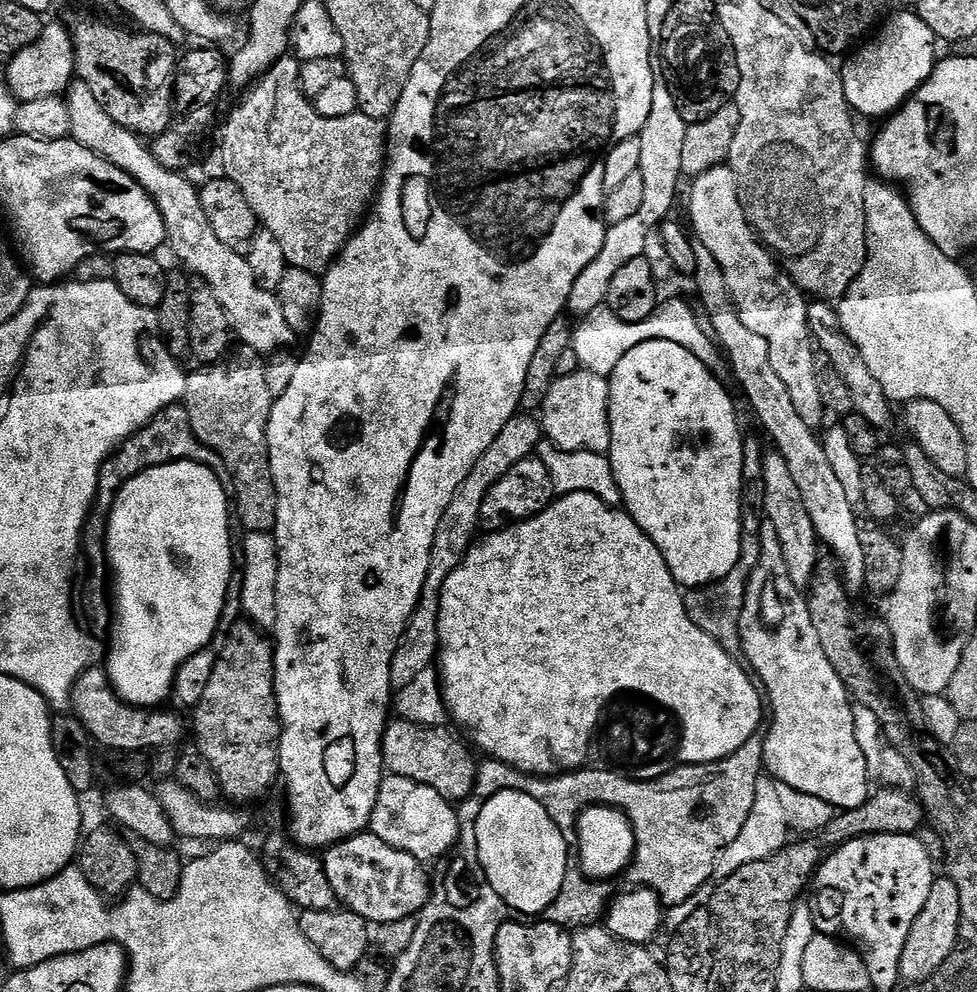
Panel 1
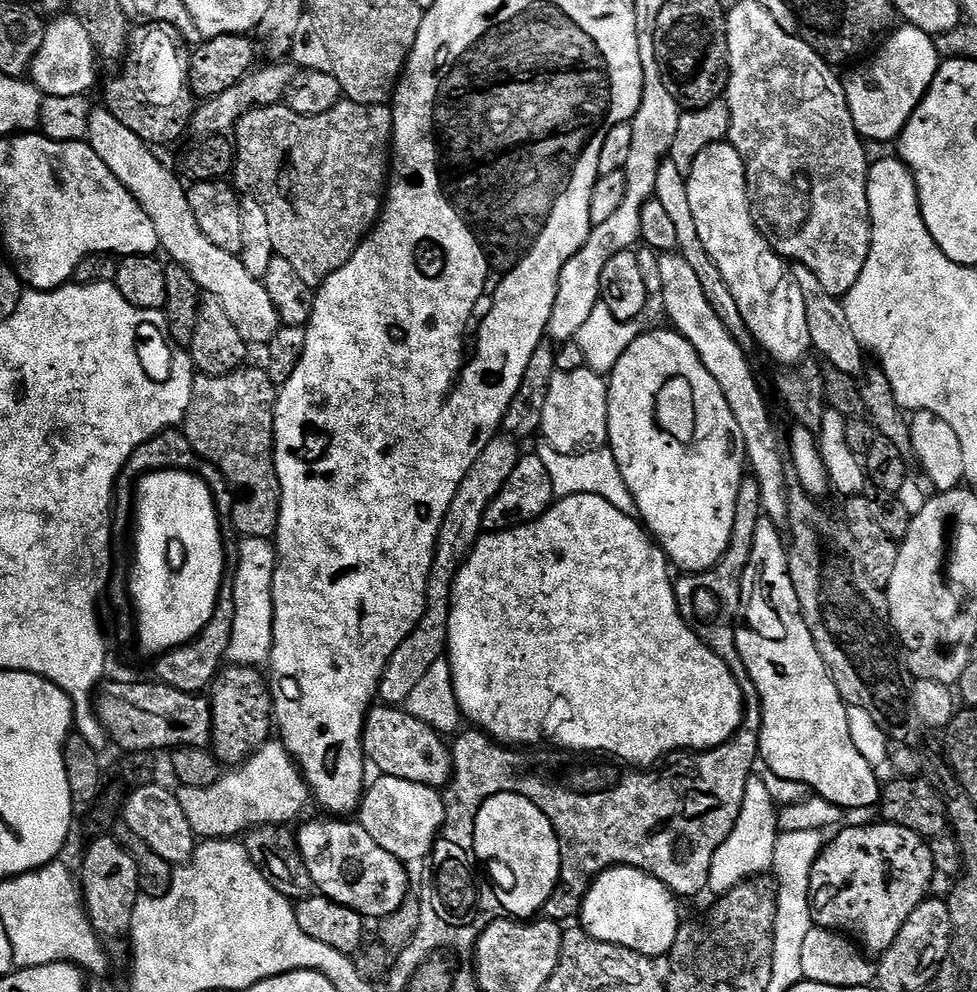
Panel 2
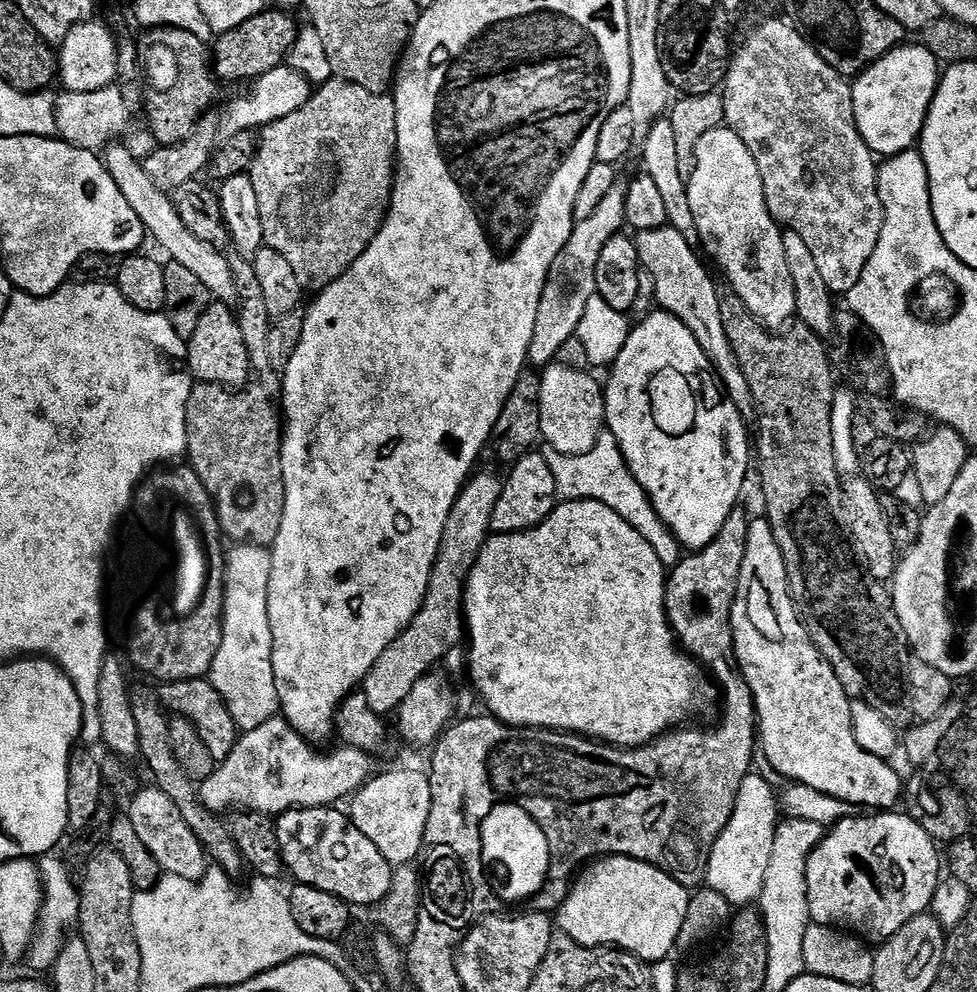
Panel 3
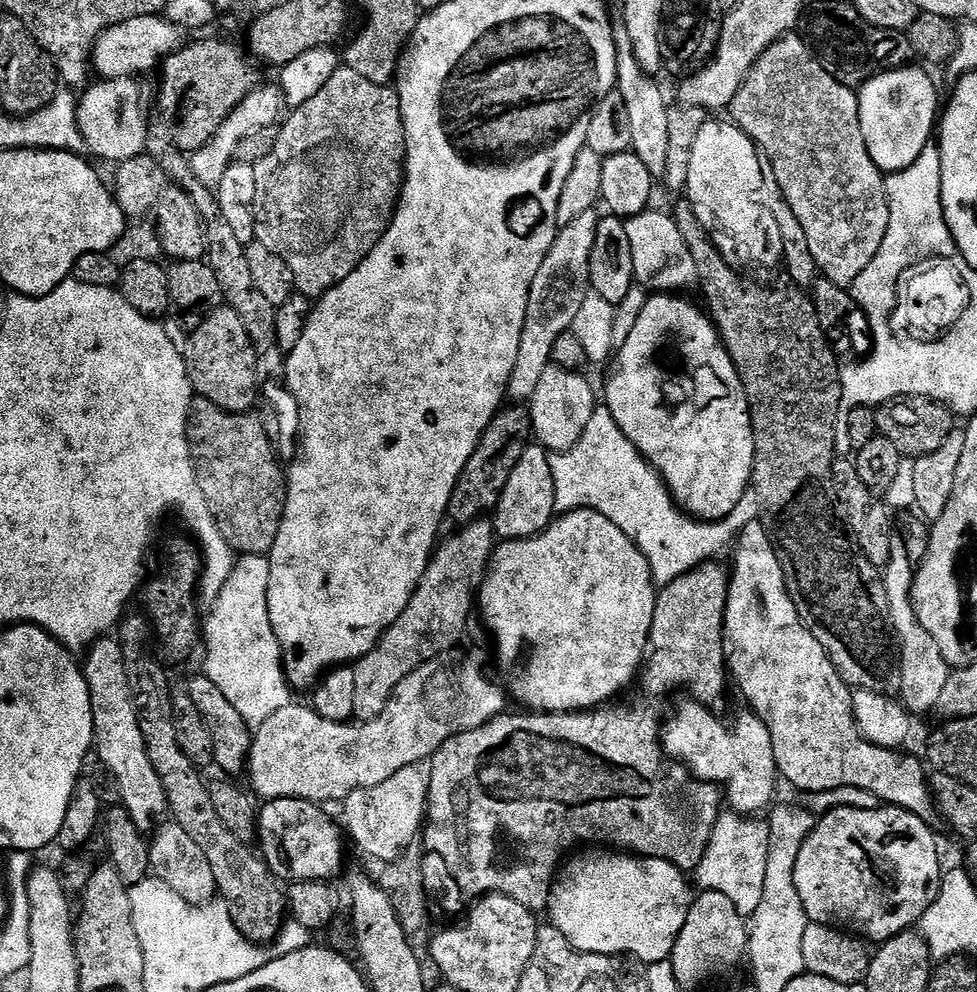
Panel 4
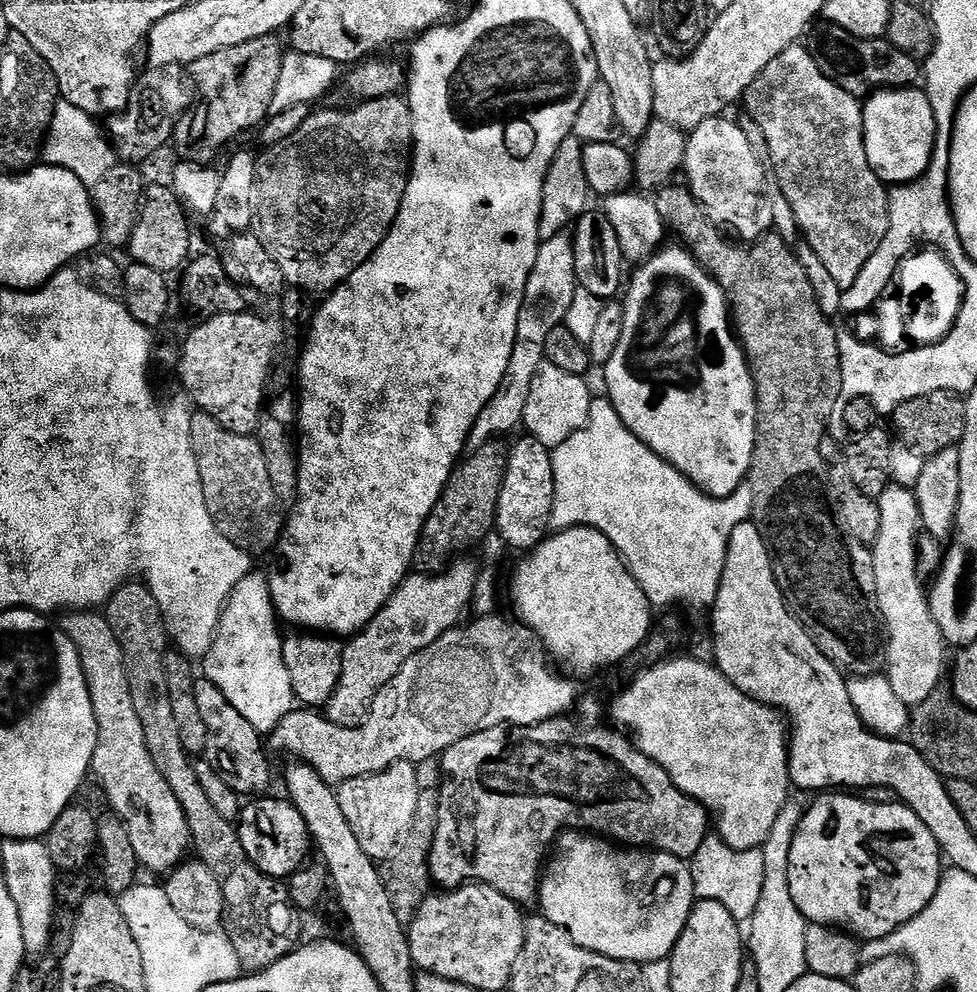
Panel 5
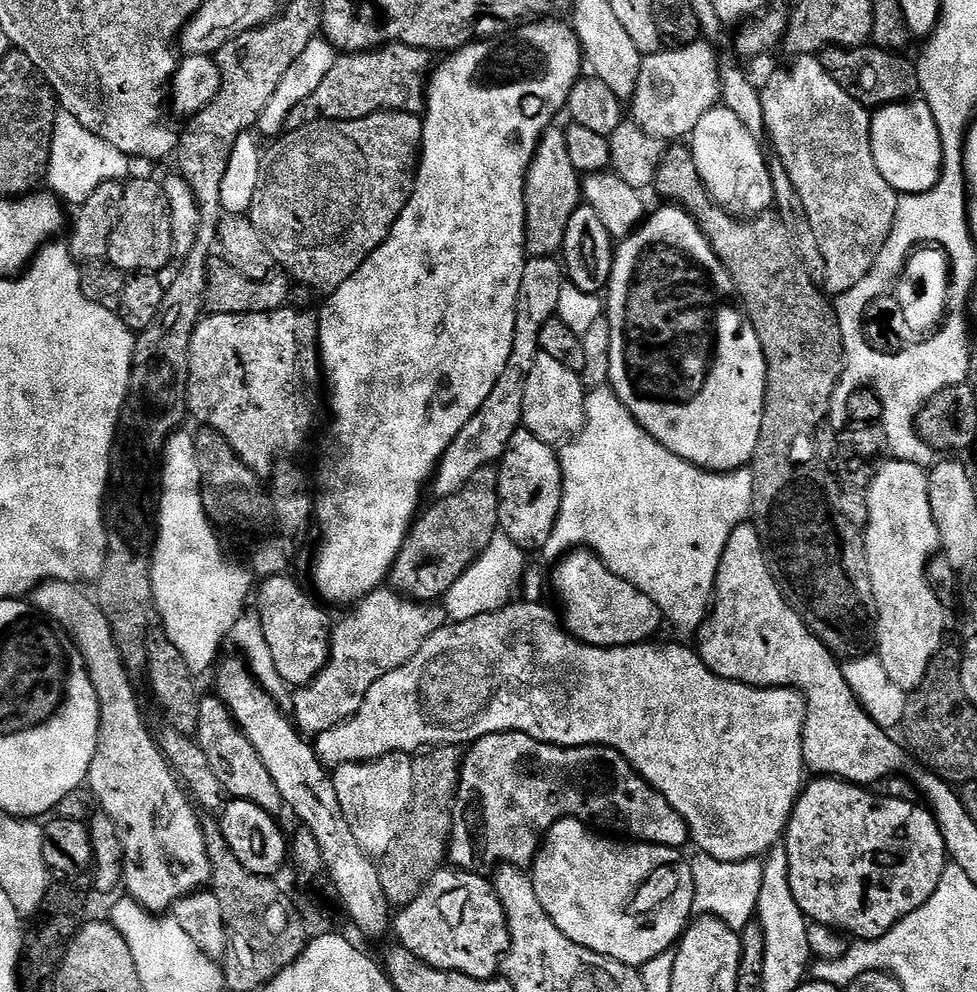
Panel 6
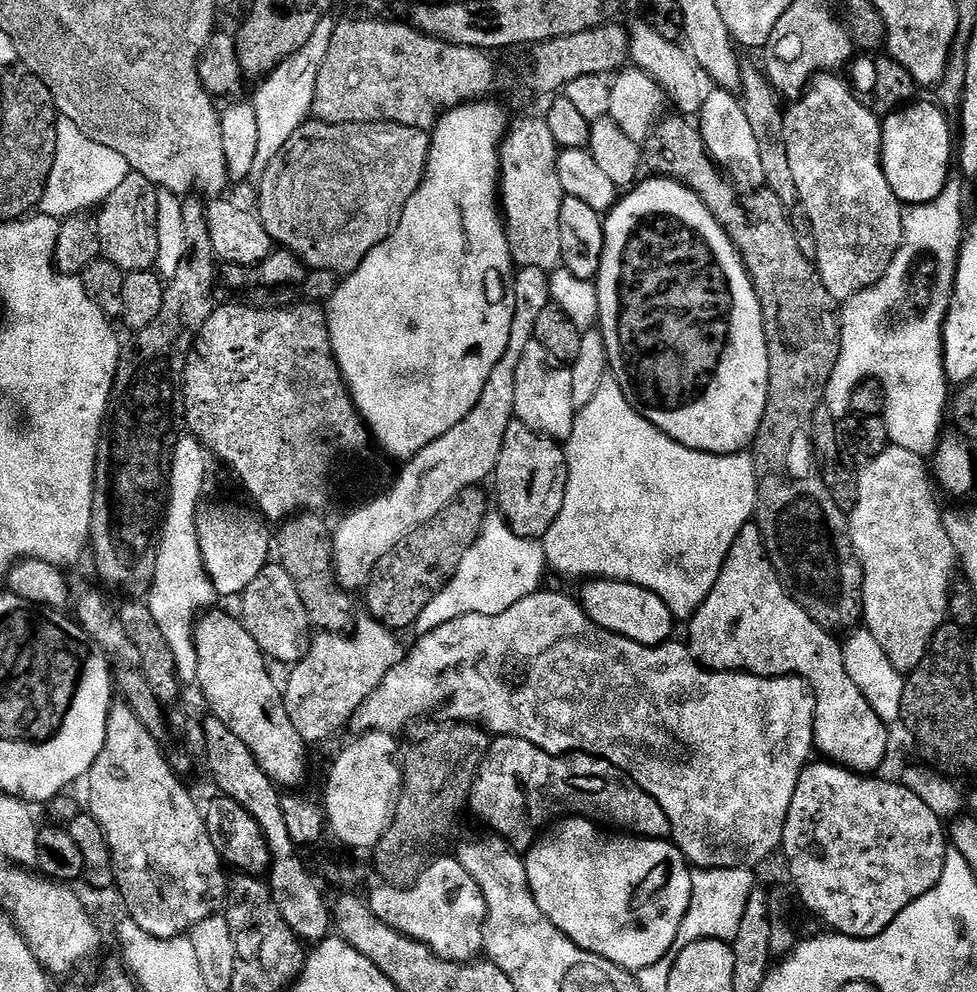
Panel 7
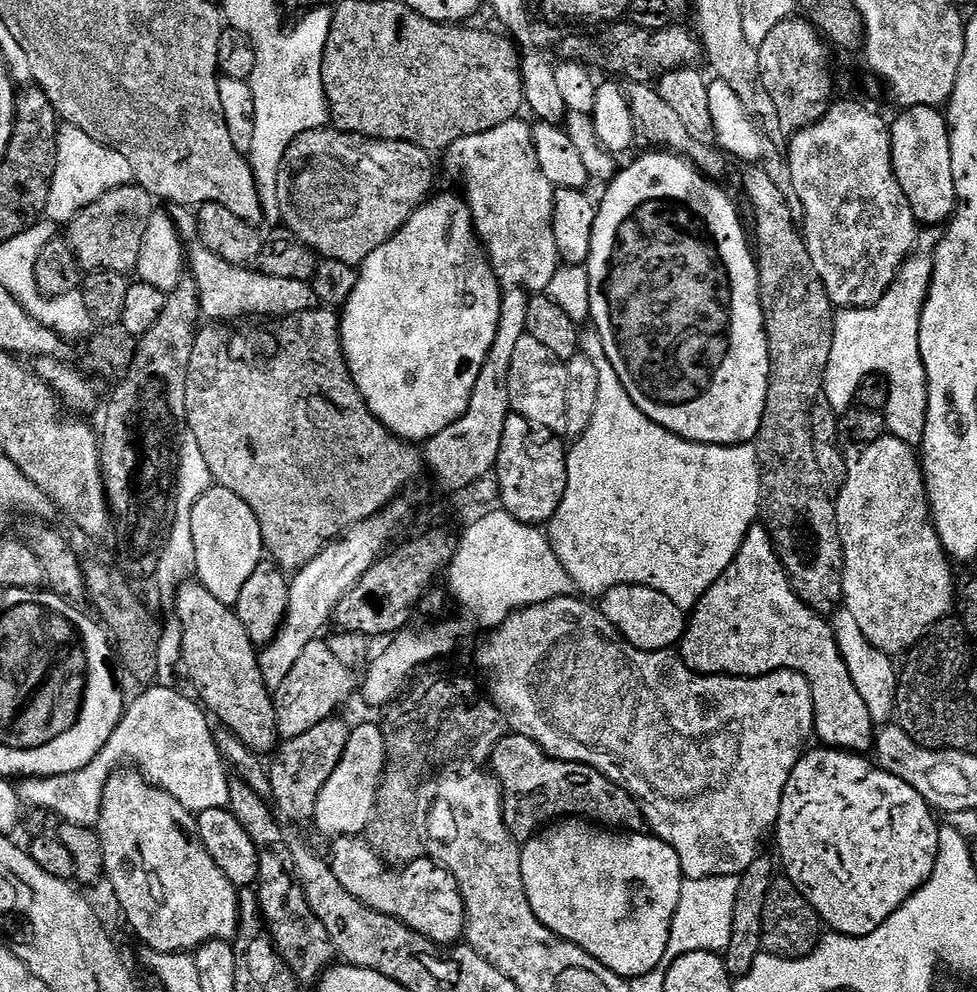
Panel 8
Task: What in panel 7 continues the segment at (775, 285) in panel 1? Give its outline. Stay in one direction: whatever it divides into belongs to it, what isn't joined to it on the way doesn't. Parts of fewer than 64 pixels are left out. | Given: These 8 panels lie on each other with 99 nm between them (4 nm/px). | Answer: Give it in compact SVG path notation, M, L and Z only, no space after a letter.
M714 90L702 106L698 127L708 153L737 185L749 184L749 189L756 190L764 184L758 141L754 139L754 130L750 127L750 121L746 119L744 107L733 93Z

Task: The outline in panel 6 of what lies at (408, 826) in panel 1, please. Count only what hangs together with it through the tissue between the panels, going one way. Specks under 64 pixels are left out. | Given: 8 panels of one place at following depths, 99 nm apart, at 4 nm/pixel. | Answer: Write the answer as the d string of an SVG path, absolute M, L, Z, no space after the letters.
M391 752L361 764L342 764L331 773L342 814L346 814L350 831L358 838L358 846L362 846L367 856L384 857L402 831L414 794L412 762L413 757L407 752Z

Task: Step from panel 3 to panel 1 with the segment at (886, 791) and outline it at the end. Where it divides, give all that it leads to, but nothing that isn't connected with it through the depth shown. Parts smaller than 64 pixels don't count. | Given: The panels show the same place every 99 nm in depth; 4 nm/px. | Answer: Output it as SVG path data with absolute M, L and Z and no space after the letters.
M767 519L762 526L762 550L758 566L754 566L754 574L750 574L746 590L740 619L740 637L744 647L743 659L762 685L770 705L770 723L764 736L764 767L767 775L803 794L812 794L828 802L836 810L862 806L862 802L866 802L870 795L870 781L866 758L862 758L862 746L858 746L858 737L854 734L854 701L842 678L838 678L834 666L830 666L826 650L822 650L818 630L814 630L814 618L810 618L805 593L794 586L786 558L782 558L782 542L778 542L774 522Z

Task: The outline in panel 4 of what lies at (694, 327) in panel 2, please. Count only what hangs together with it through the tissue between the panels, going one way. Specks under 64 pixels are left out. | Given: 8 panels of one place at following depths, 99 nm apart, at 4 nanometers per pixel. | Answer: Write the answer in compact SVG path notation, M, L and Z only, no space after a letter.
M649 210L624 220L626 239L630 242L630 258L634 260L635 283L652 294L680 294L683 288L695 289L698 270L690 259L690 250L678 231L676 221L667 211Z

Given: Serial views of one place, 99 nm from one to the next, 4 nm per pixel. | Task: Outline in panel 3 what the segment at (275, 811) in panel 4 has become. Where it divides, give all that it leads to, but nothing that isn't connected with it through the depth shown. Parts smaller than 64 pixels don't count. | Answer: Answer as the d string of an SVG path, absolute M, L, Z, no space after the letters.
M336 806L327 808L291 808L281 816L275 817L276 841L280 847L280 857L284 860L287 875L296 876L296 884L309 884L318 890L326 890L326 894L334 894L342 898L349 906L356 904L379 904L390 894L390 882L394 866L386 858L382 858L382 850L354 826L351 815L347 811L339 812Z

